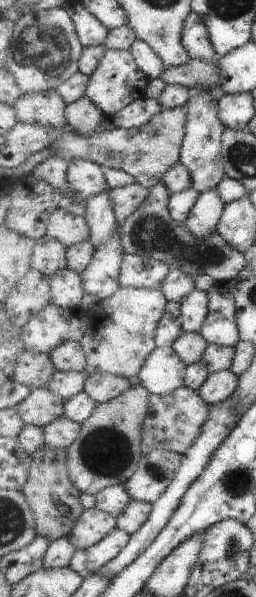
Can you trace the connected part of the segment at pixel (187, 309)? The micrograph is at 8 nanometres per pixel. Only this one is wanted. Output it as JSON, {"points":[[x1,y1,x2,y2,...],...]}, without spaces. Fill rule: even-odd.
{"points":[[196,289,182,303,182,328,201,332,211,313,209,291]]}

